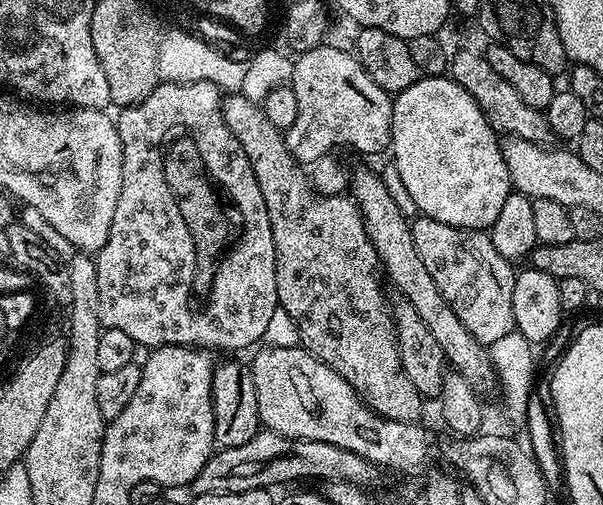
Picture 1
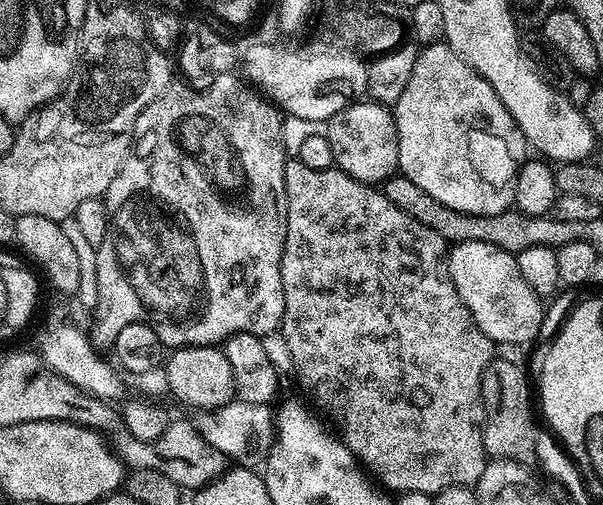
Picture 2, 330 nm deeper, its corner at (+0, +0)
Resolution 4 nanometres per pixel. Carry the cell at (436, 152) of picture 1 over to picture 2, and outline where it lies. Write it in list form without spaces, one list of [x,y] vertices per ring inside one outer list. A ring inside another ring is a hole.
[[[444,42],[419,49],[414,74],[402,90],[402,98],[394,105],[398,130],[399,171],[414,186],[422,186],[430,198],[438,198],[442,206],[462,210],[466,214],[498,214],[514,204],[514,186],[518,170],[530,149],[516,120],[491,88],[452,48]]]

